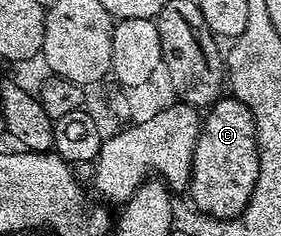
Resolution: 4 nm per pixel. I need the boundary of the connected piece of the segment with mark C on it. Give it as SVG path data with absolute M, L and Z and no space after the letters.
M220 97L202 120L203 128L191 166L190 202L202 214L238 219L249 205L259 172L259 146L255 143L253 113L249 113L249 109L237 98Z

